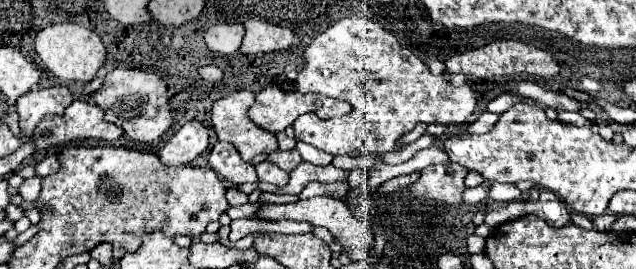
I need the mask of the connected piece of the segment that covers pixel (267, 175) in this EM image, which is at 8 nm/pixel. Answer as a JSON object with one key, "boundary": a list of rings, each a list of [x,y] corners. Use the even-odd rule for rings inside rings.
{"boundary":[[[264,161],[264,163],[256,165],[256,171],[258,171],[260,181],[272,183],[272,185],[276,185],[276,187],[284,187],[284,185],[288,183],[288,179],[290,179],[286,171],[282,171],[278,165],[274,165],[274,163],[270,163],[270,161]]]}

